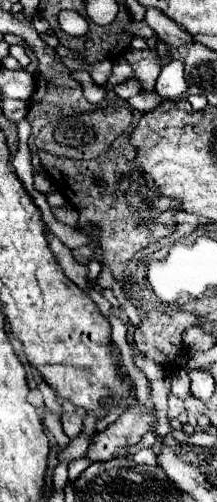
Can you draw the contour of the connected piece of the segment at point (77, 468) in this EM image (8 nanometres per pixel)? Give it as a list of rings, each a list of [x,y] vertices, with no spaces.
[[[77,458],[77,460],[73,460],[71,464],[69,464],[69,480],[73,482],[87,466],[89,466],[91,462],[89,460],[85,460],[85,458]]]

